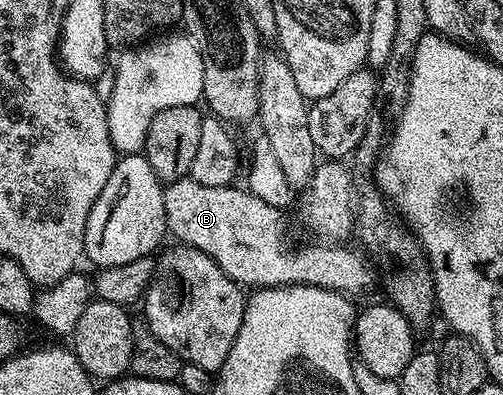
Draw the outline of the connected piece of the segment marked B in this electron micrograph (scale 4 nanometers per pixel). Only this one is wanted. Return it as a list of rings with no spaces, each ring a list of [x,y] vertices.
[[[192,178],[176,180],[165,184],[165,226],[170,233],[178,236],[180,243],[207,254],[236,282],[249,290],[258,288],[282,288],[288,284],[306,284],[342,293],[350,298],[356,292],[365,292],[375,280],[375,269],[369,263],[364,251],[356,247],[345,248],[341,242],[313,242],[317,244],[291,244],[289,232],[285,229],[286,213],[280,208],[269,206],[251,191],[238,186],[203,186]]]

